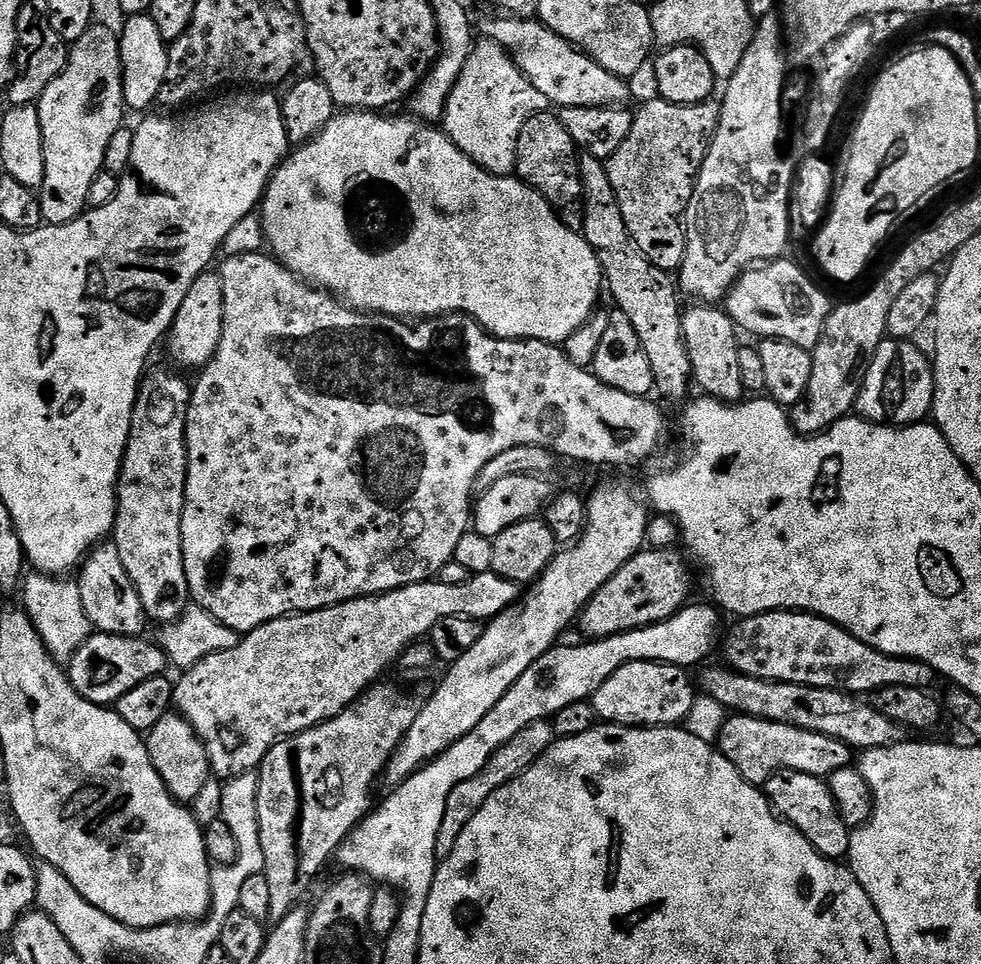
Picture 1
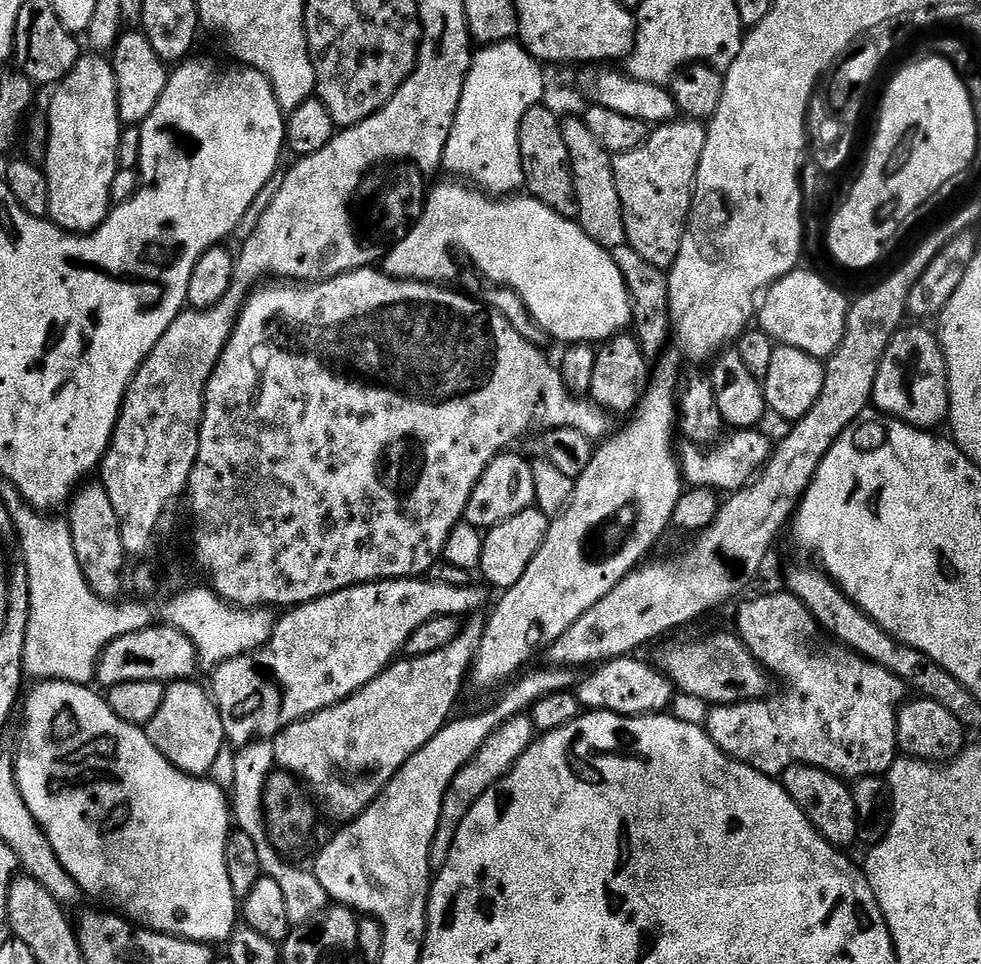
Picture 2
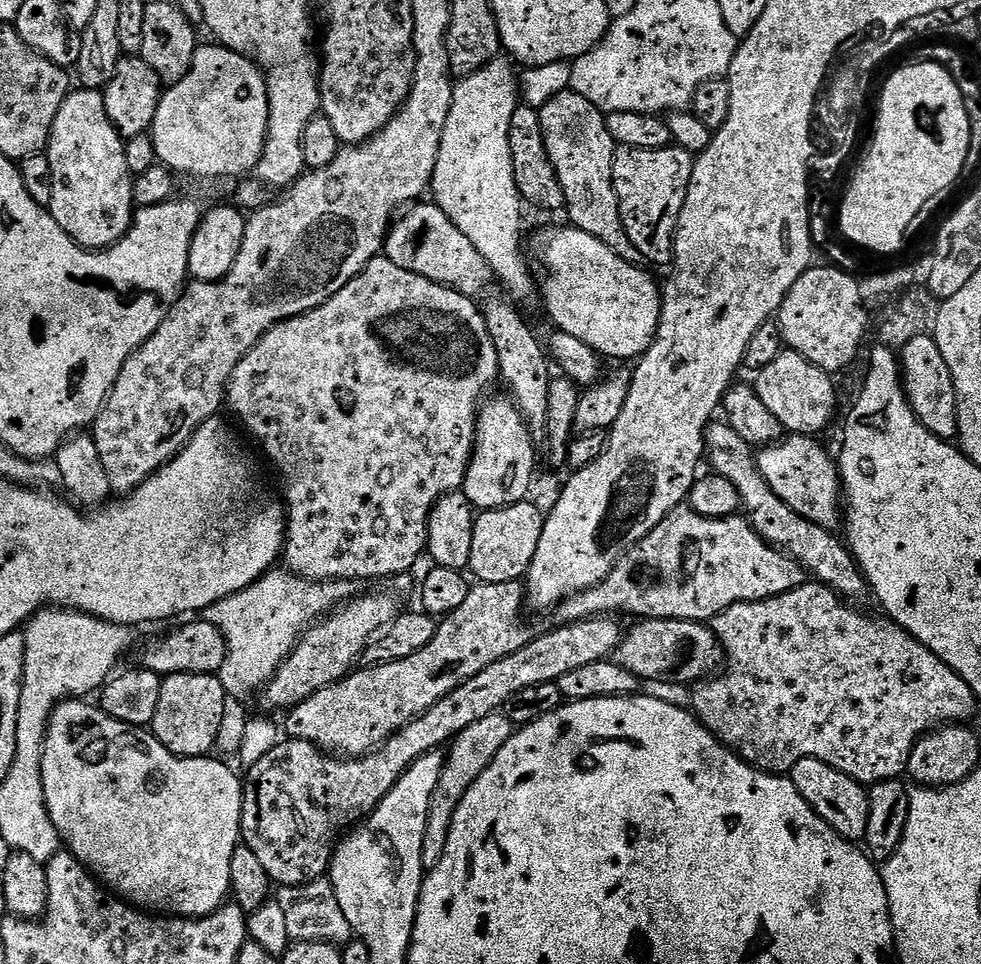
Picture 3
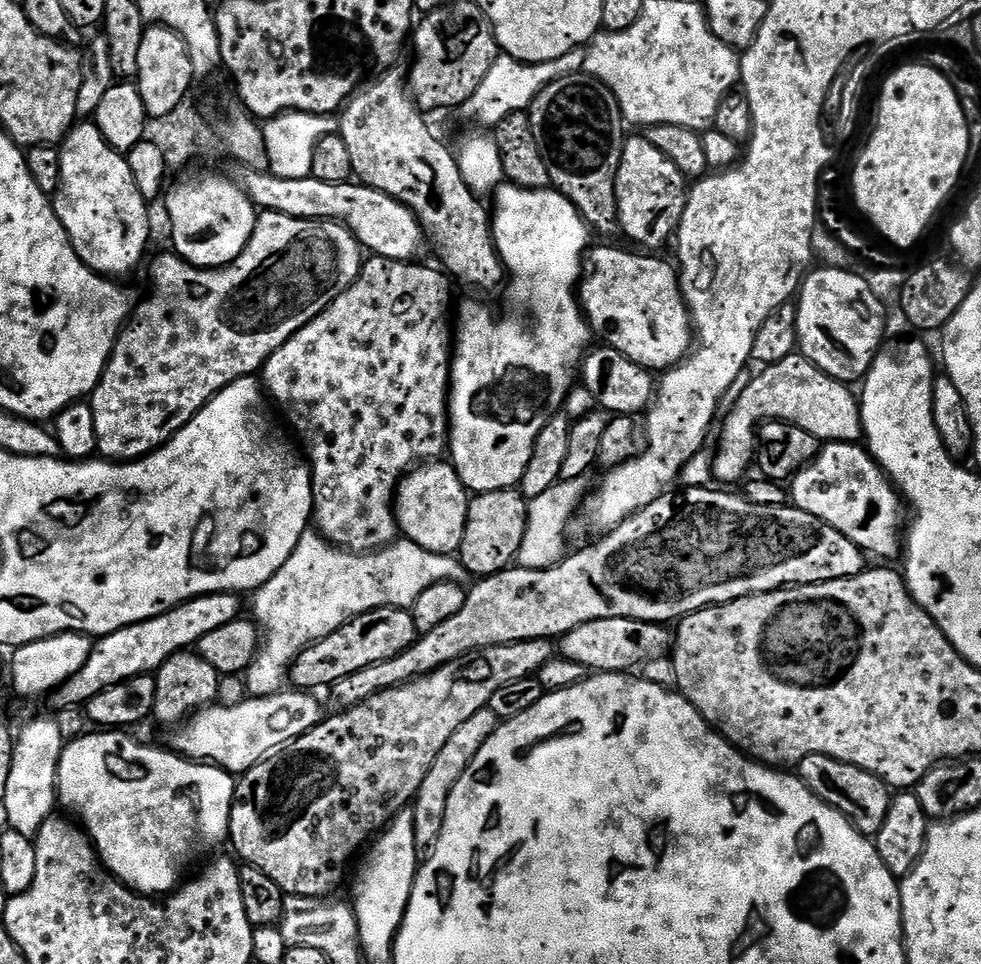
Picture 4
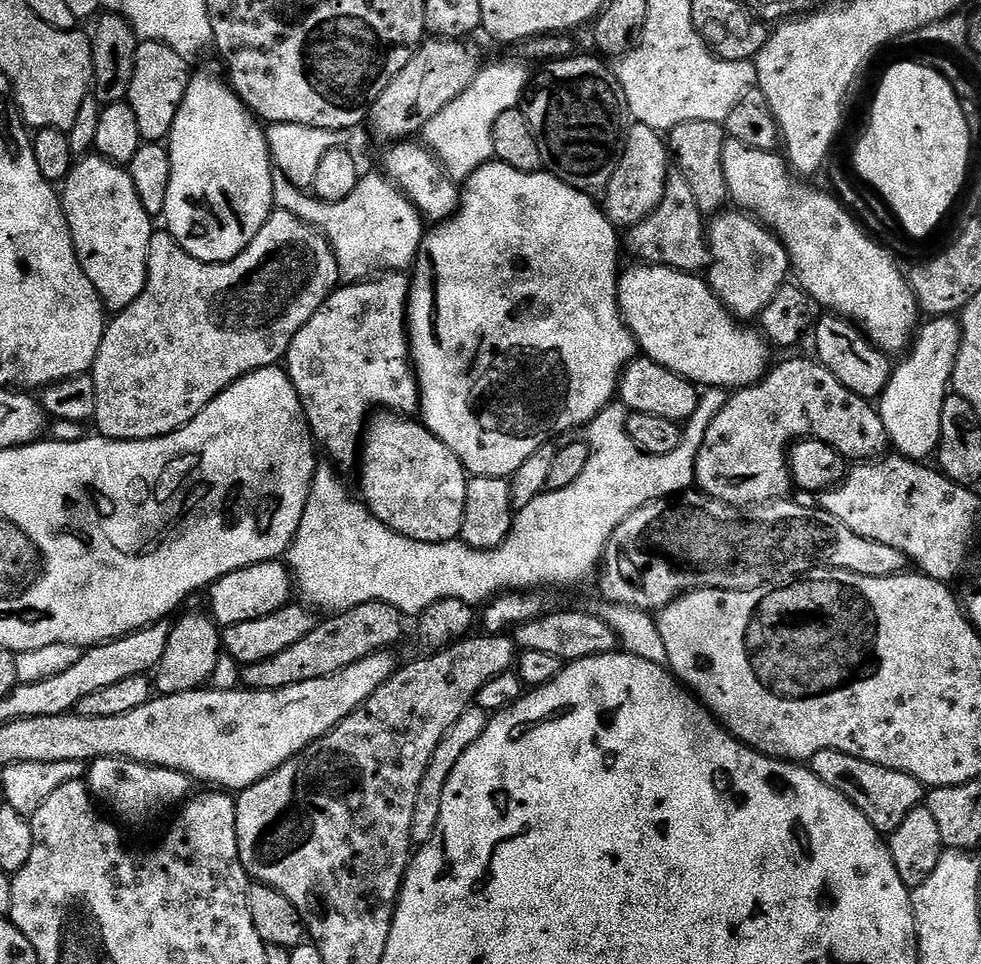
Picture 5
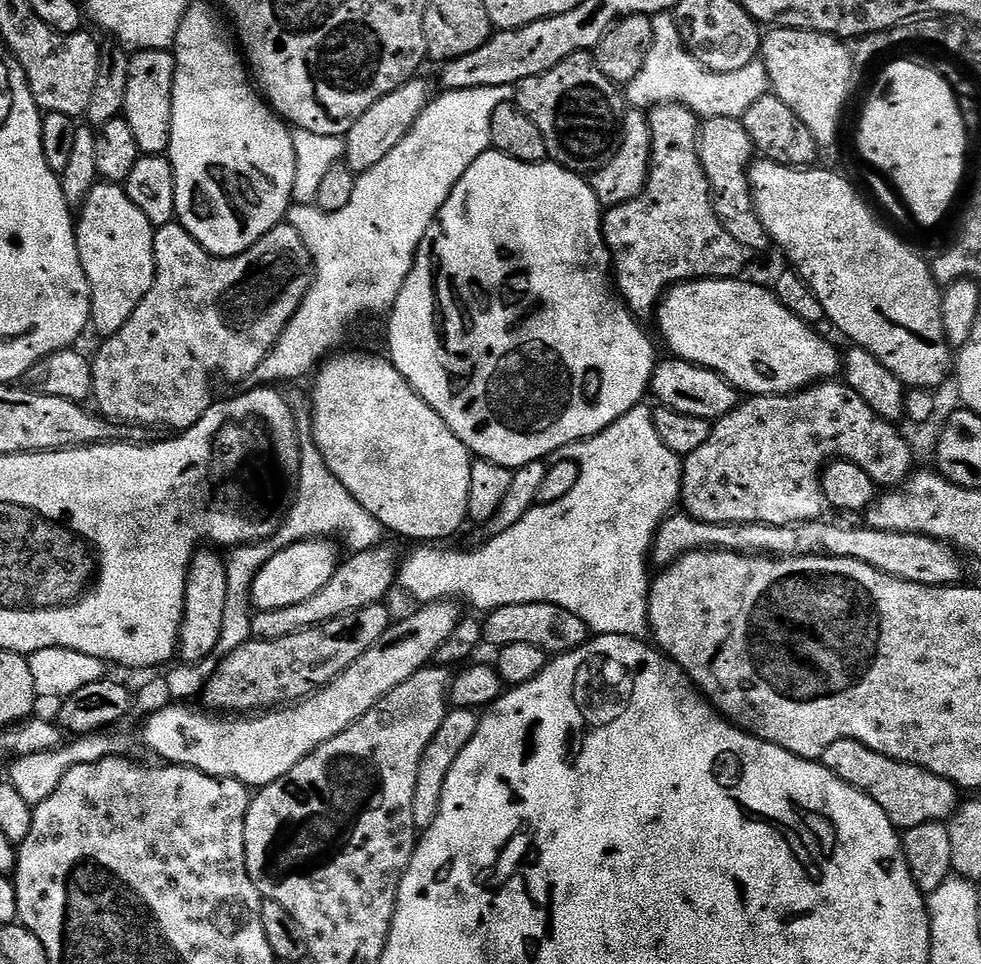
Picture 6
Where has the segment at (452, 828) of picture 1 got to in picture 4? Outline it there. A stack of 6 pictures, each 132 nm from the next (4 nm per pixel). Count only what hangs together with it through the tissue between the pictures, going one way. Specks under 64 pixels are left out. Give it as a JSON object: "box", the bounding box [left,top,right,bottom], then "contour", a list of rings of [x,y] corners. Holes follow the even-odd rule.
{"box":[410,707,497,862],"contour":[[[487,707],[478,710],[478,714],[473,714],[467,722],[462,722],[458,730],[446,741],[446,746],[442,746],[438,758],[434,758],[434,766],[426,773],[426,778],[422,778],[422,786],[418,786],[418,794],[412,801],[410,807],[414,814],[414,846],[416,847],[416,859],[423,862],[434,854],[434,846],[438,846],[438,838],[442,834],[442,822],[446,822],[446,802],[450,802],[450,790],[454,790],[458,778],[466,774],[466,766],[474,762],[474,754],[482,750],[486,738],[494,734],[497,726],[496,715]]]}

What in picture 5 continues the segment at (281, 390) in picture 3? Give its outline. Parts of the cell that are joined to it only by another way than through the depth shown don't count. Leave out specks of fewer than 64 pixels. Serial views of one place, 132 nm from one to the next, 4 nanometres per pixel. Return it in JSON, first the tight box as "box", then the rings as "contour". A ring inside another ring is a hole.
{"box":[286,270,420,470],"contour":[[[388,270],[375,278],[345,283],[337,287],[316,311],[314,318],[298,330],[288,347],[286,371],[302,402],[312,439],[337,469],[343,470],[357,463],[366,421],[373,410],[412,414],[420,407],[420,384],[416,381],[412,350],[408,343],[409,287],[409,277],[400,270]]]}

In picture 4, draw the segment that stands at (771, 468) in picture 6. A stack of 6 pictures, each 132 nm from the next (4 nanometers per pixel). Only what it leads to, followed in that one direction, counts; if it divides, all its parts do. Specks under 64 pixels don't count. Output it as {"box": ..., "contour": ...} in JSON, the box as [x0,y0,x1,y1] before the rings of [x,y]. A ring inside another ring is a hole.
{"box":[713,354,864,486],"contour":[[[799,354],[782,358],[782,362],[769,364],[760,372],[757,371],[742,398],[738,398],[727,409],[725,416],[728,417],[720,428],[720,441],[714,447],[713,477],[724,483],[721,485],[732,486],[728,484],[739,485],[749,475],[748,467],[751,469],[756,459],[757,428],[766,420],[781,420],[802,426],[802,430],[814,434],[821,442],[857,443],[863,437],[864,427],[860,417],[860,402],[857,393],[852,391],[849,385],[830,378],[821,368]]]}

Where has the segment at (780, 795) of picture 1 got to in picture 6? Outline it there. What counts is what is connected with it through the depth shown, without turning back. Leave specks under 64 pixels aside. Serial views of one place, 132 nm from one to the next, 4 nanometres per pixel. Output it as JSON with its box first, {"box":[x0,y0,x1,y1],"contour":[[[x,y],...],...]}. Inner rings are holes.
{"box":[822,740,962,830],"contour":[[[839,740],[834,742],[834,746],[826,746],[822,763],[835,776],[842,778],[842,782],[874,798],[874,802],[878,802],[878,806],[886,812],[886,818],[890,818],[898,830],[922,826],[935,820],[947,821],[962,799],[956,785],[946,778],[925,768],[886,758],[886,754],[878,754],[878,750],[870,750],[870,746],[862,746],[862,742],[857,740]]]}

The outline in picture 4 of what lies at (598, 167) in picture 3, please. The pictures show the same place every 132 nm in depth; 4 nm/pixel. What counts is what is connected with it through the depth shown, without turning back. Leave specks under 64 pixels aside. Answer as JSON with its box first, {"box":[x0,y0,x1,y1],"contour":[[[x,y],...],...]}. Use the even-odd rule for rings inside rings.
{"box":[530,74,626,232],"contour":[[[577,74],[563,76],[550,82],[534,98],[530,109],[534,138],[538,138],[538,150],[546,158],[546,170],[550,170],[552,188],[561,192],[588,225],[600,232],[616,232],[616,175],[622,162],[622,150],[626,139],[626,121],[620,112],[614,94],[595,76]]]}

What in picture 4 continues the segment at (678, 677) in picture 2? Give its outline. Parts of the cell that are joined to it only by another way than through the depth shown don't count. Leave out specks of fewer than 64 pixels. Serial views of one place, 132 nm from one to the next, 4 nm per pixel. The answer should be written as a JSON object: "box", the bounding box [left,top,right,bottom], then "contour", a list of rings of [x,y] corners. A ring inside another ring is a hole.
{"box":[558,618,673,674],"contour":[[[598,618],[594,622],[582,622],[582,626],[574,626],[574,630],[559,637],[558,652],[563,659],[578,662],[592,674],[631,673],[648,660],[668,656],[673,639],[673,633],[663,624],[651,624],[634,618]]]}

